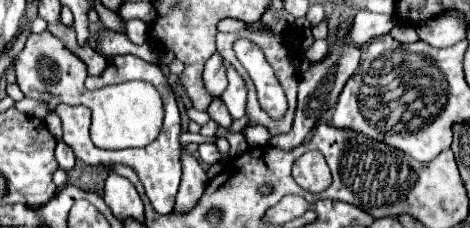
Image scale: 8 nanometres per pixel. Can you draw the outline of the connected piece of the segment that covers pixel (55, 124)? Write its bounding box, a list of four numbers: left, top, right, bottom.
[43,112,62,141]

